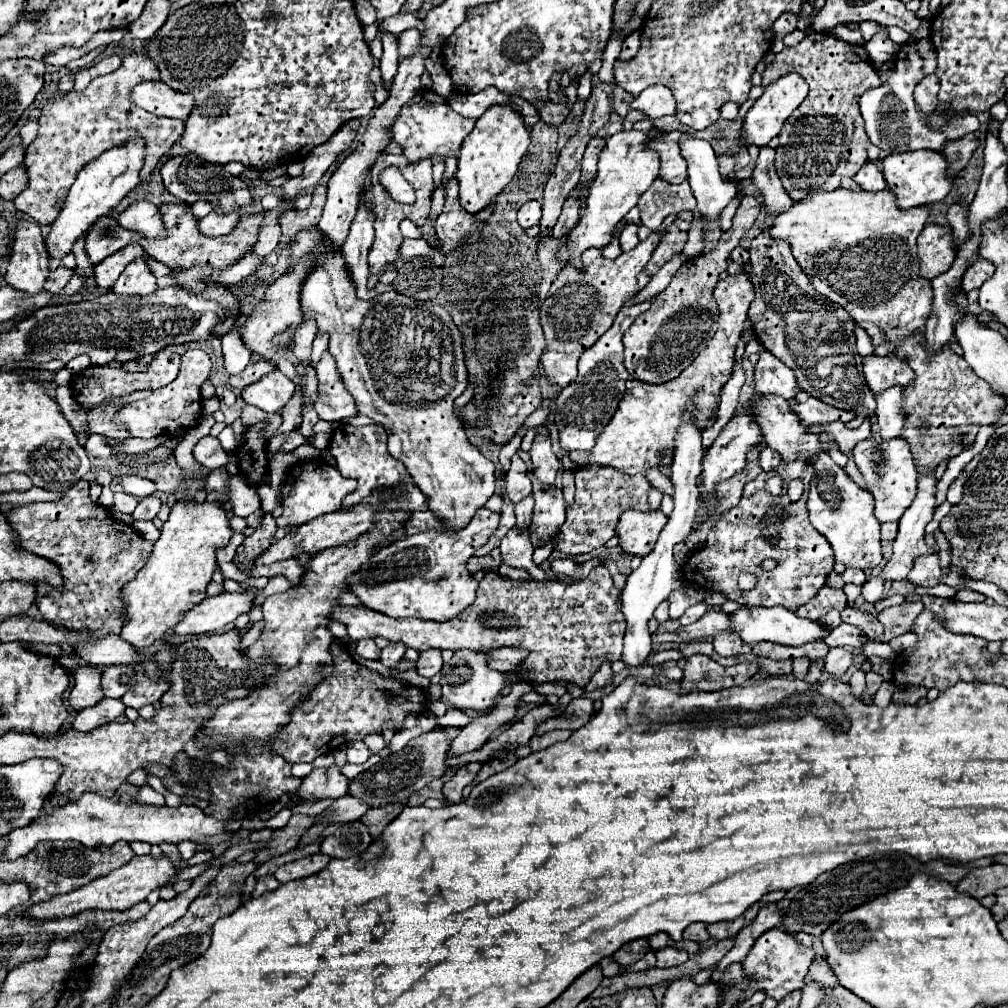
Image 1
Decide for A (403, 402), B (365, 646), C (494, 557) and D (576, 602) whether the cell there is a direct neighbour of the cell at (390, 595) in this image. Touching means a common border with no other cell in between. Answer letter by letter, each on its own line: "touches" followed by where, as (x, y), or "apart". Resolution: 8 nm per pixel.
A: touches (465, 526)
B: apart
C: touches (466, 565)
D: touches (406, 617)

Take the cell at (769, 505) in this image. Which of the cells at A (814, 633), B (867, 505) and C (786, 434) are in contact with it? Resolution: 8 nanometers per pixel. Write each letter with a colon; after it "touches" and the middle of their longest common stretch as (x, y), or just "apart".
A: touches (771, 606)
B: touches (808, 513)
C: touches (794, 461)

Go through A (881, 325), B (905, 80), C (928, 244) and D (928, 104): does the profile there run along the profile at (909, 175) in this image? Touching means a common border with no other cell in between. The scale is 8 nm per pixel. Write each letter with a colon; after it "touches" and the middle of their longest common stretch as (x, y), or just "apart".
A: touches (900, 207)
B: touches (917, 149)
C: apart
D: apart

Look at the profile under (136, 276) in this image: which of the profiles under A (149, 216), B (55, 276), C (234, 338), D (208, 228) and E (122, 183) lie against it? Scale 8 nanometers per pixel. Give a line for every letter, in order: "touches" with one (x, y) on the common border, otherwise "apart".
A: apart
B: apart
C: apart
D: apart
E: apart

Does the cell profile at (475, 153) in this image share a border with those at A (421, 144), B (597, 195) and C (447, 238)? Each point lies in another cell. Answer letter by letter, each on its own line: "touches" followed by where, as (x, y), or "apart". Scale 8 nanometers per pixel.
A: touches (465, 138)
B: apart
C: touches (459, 200)

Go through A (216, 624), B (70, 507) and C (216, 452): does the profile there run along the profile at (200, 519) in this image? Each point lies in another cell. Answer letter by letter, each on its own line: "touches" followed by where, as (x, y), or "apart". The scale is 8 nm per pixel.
A: touches (185, 613)
B: touches (123, 588)
C: apart

